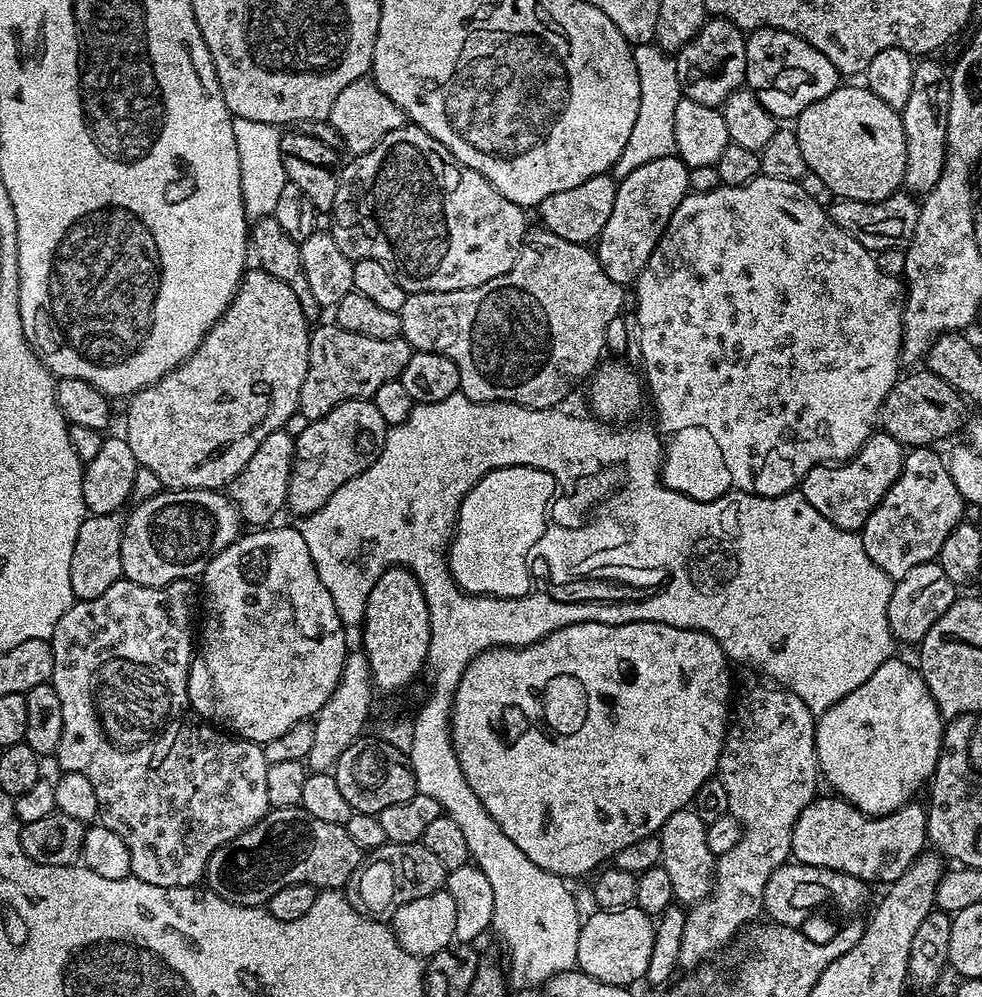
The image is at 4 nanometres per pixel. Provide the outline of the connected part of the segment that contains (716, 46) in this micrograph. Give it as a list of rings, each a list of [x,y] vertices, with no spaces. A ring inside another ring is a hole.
[[[710,18],[682,51],[675,53],[680,91],[702,106],[720,108],[730,93],[745,83],[746,36],[735,20]]]

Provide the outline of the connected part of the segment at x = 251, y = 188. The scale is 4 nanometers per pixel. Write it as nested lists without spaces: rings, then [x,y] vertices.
[[[241,116],[233,119],[234,138],[238,146],[238,162],[242,174],[242,194],[244,195],[244,212],[249,221],[263,216],[274,216],[278,206],[278,198],[282,194],[282,186],[286,186],[288,175],[282,166],[282,150],[280,149],[281,129],[274,124],[254,122]]]

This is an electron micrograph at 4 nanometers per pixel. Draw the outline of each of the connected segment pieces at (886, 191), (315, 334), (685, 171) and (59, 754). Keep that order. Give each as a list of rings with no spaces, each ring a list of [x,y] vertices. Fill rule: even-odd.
[[[841,86],[826,94],[826,98],[818,98],[818,102],[806,106],[806,110],[796,117],[794,131],[798,146],[802,146],[802,158],[808,171],[818,174],[830,186],[836,198],[878,202],[901,191],[906,174],[906,134],[902,118],[897,109],[886,106],[886,102],[882,102],[882,98],[878,98],[878,94],[874,94],[867,86]]]
[[[334,322],[313,327],[308,338],[308,369],[302,382],[299,411],[308,421],[321,420],[347,400],[367,400],[378,386],[400,377],[413,348],[403,336],[366,338],[366,334],[350,334]]]
[[[673,154],[666,158],[654,158],[654,162],[646,162],[646,166],[638,166],[634,174],[626,174],[626,178],[617,183],[614,211],[606,226],[602,226],[602,234],[594,244],[602,270],[606,270],[614,282],[622,286],[635,285],[674,210],[678,210],[685,196],[689,195],[688,176],[690,169],[679,156]]]
[[[121,578],[118,582],[114,582],[114,586],[110,586],[110,590],[105,590],[103,594],[98,594],[98,598],[93,600],[76,600],[66,610],[66,614],[62,614],[62,618],[58,618],[58,626],[54,626],[54,634],[50,641],[52,645],[52,653],[54,654],[54,674],[51,678],[51,684],[54,690],[58,690],[58,699],[62,702],[62,738],[58,742],[54,753],[54,760],[57,760],[59,766],[65,772],[77,772],[84,774],[86,778],[90,778],[91,785],[94,786],[94,794],[98,794],[98,810],[100,811],[99,823],[105,824],[110,830],[114,830],[114,834],[118,834],[118,838],[122,838],[122,842],[126,842],[126,850],[130,850],[130,866],[132,867],[132,876],[142,882],[150,882],[150,886],[162,886],[163,888],[194,888],[197,887],[205,879],[208,871],[208,863],[210,862],[210,854],[214,854],[214,850],[218,850],[218,846],[222,846],[226,842],[230,842],[234,838],[238,838],[238,834],[242,834],[246,830],[250,830],[250,826],[254,826],[259,820],[268,813],[268,799],[266,798],[266,770],[269,763],[261,745],[255,744],[252,740],[241,740],[203,720],[192,711],[188,703],[188,667],[192,664],[194,655],[194,624],[192,628],[192,612],[188,609],[188,599],[192,596],[191,579],[175,580],[166,586],[159,588],[158,586],[142,586],[138,582],[130,582]]]

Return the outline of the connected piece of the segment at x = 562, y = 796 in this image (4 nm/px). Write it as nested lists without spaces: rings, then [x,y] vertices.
[[[645,620],[629,624],[567,624],[525,648],[488,648],[473,658],[458,682],[456,697],[452,699],[452,745],[462,774],[466,774],[466,782],[470,782],[470,790],[474,790],[478,802],[486,806],[487,819],[495,825],[501,837],[510,838],[534,866],[542,866],[542,870],[550,874],[565,878],[584,876],[587,872],[592,874],[626,850],[626,846],[638,842],[638,838],[657,835],[666,818],[689,807],[702,782],[717,775],[733,699],[732,672],[728,667],[730,661],[722,646],[718,646],[713,636],[698,630]]]

